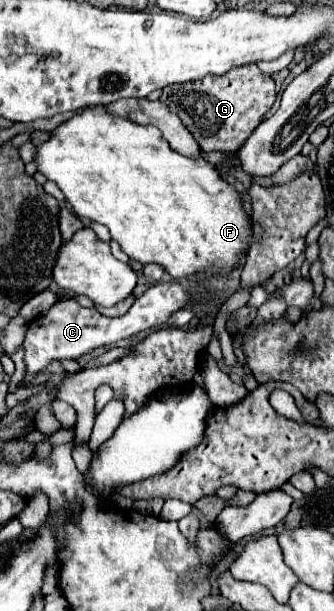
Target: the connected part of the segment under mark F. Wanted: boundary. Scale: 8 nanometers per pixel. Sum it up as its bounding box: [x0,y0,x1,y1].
[34,105,252,279]

